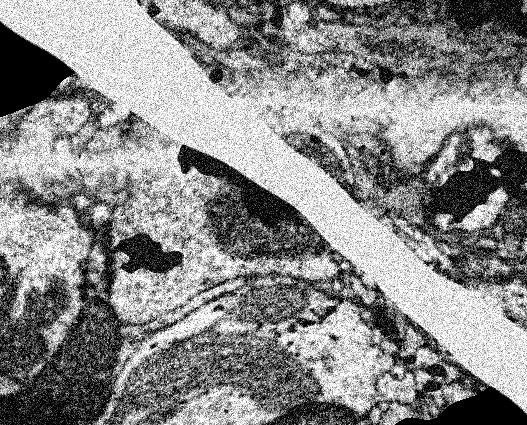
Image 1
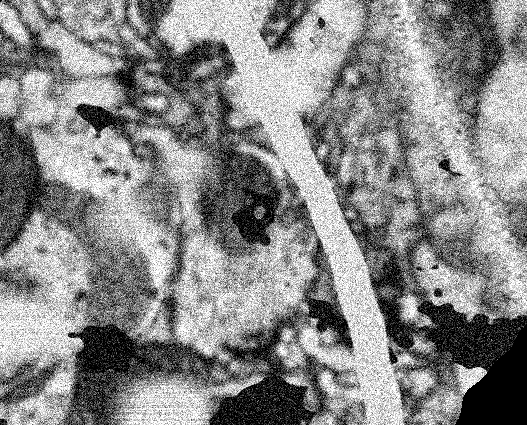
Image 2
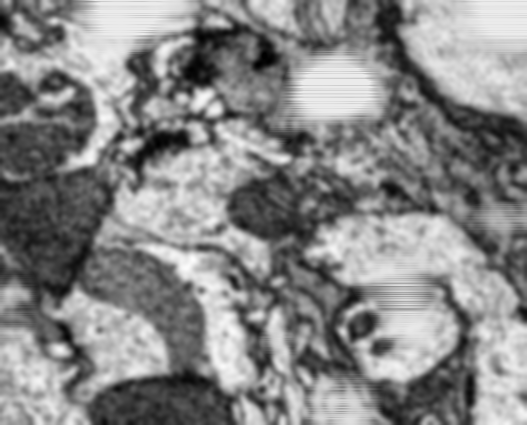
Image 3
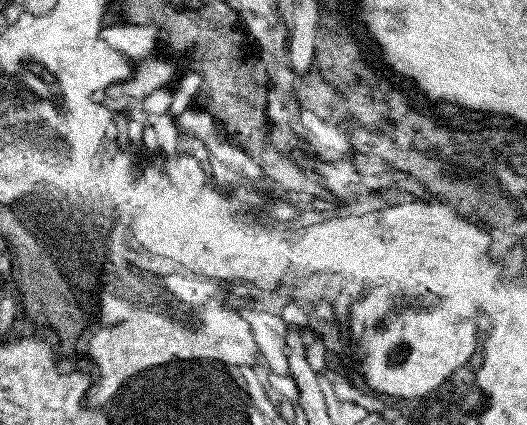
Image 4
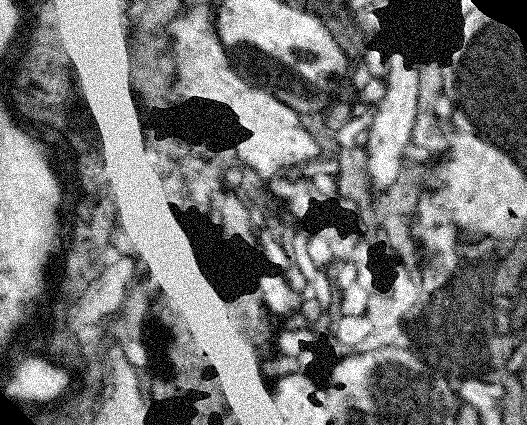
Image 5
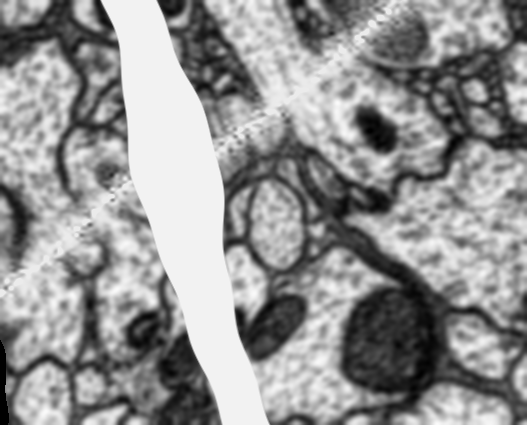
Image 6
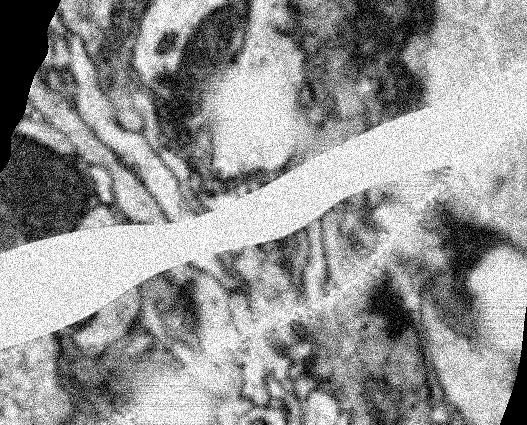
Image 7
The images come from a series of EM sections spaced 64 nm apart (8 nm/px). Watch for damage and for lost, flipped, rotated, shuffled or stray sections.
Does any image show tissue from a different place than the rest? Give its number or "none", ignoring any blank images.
6

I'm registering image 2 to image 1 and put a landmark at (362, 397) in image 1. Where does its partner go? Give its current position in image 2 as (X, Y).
(30, 133)

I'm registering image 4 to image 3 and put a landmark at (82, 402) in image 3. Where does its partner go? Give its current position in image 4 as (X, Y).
(93, 410)

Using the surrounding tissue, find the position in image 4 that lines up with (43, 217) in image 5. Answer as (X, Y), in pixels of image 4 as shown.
(405, 70)

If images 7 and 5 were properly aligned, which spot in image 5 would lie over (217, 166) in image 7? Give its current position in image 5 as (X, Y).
(318, 149)

